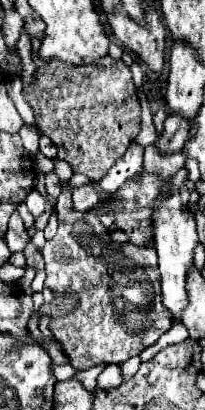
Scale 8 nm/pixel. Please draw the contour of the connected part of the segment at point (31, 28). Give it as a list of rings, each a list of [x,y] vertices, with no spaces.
[[[27,18],[23,28],[25,28],[25,34],[29,34],[31,38],[35,36],[43,37],[43,32],[45,32],[45,24],[41,18]]]

